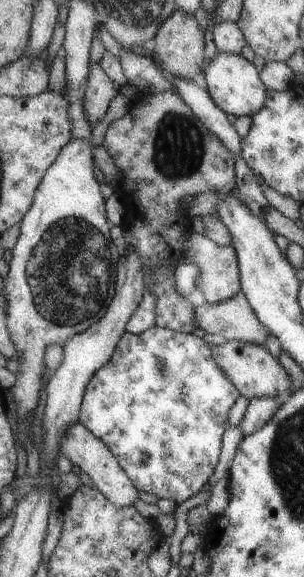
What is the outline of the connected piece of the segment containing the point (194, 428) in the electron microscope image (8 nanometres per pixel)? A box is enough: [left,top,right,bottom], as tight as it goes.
[77,324,240,505]

